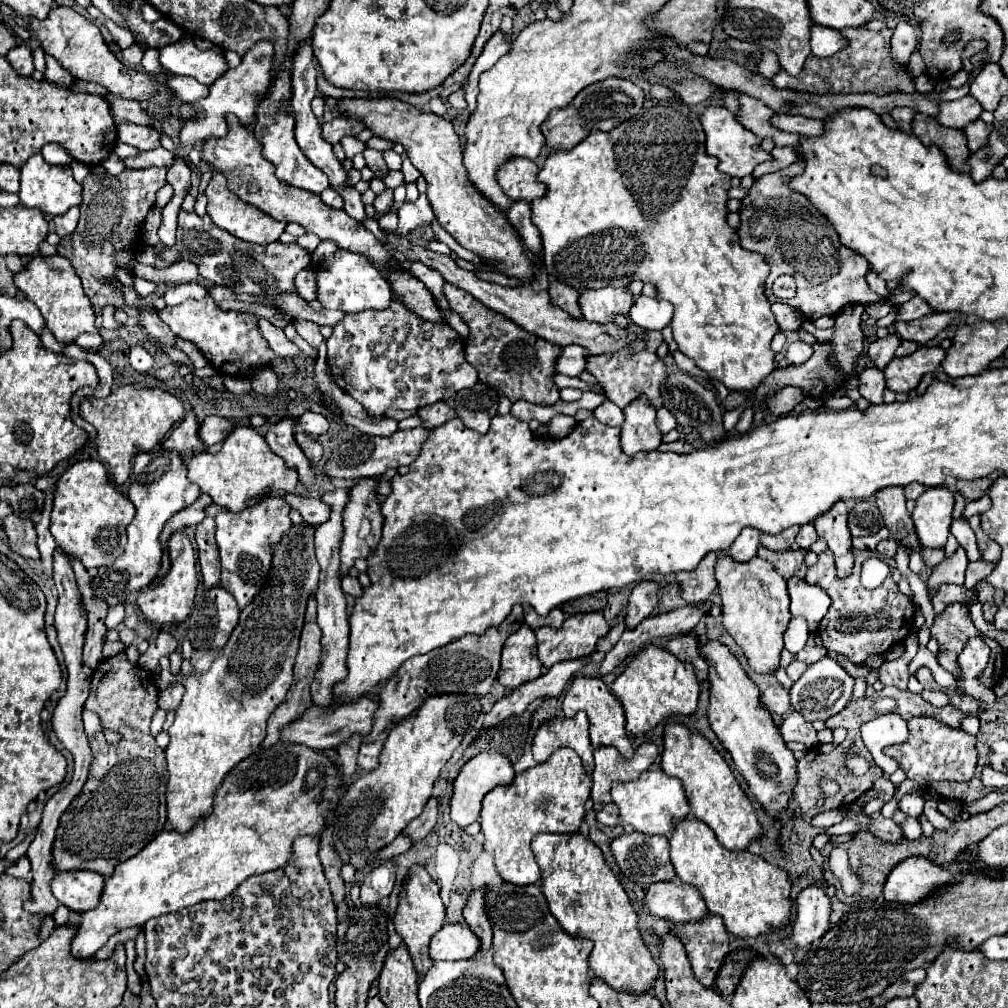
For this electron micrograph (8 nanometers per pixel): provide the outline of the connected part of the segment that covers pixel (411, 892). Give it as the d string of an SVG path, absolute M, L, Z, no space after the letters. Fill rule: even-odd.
M423 865L411 867L409 879L407 879L407 885L405 885L401 897L399 897L399 907L397 907L393 921L395 921L395 931L401 935L403 943L407 945L407 949L411 953L417 973L425 975L433 965L433 961L429 957L429 939L445 923L445 905L439 895L439 885L431 879L431 875L427 873L427 869Z

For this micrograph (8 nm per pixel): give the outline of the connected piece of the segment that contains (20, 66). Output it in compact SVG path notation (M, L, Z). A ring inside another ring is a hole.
M17 45L15 49L11 49L7 53L7 61L17 69L19 75L29 77L35 71L35 67L33 67L33 51L31 51L29 45Z

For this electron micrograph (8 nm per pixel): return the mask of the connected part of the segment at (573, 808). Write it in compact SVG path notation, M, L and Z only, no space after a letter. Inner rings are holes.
M559 747L547 761L525 769L515 775L509 785L499 785L491 789L483 799L481 809L481 831L485 835L485 851L495 859L497 873L501 879L515 883L515 885L531 885L541 879L539 867L535 863L533 851L529 847L531 839L537 833L573 833L579 829L581 819L585 815L585 801L589 799L591 791L591 777L585 773L581 759L569 747Z

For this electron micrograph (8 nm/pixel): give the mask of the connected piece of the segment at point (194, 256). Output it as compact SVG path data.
M179 211L179 227L177 227L177 247L165 249L161 253L161 259L167 263L173 263L177 259L193 261L199 267L199 275L207 281L231 287L235 293L247 293L259 299L259 303L267 307L275 307L275 299L279 293L295 293L295 275L309 267L311 253L297 243L269 243L269 245L257 245L247 243L237 237L233 237L229 231L219 229L211 223L207 215L199 217L197 213Z

